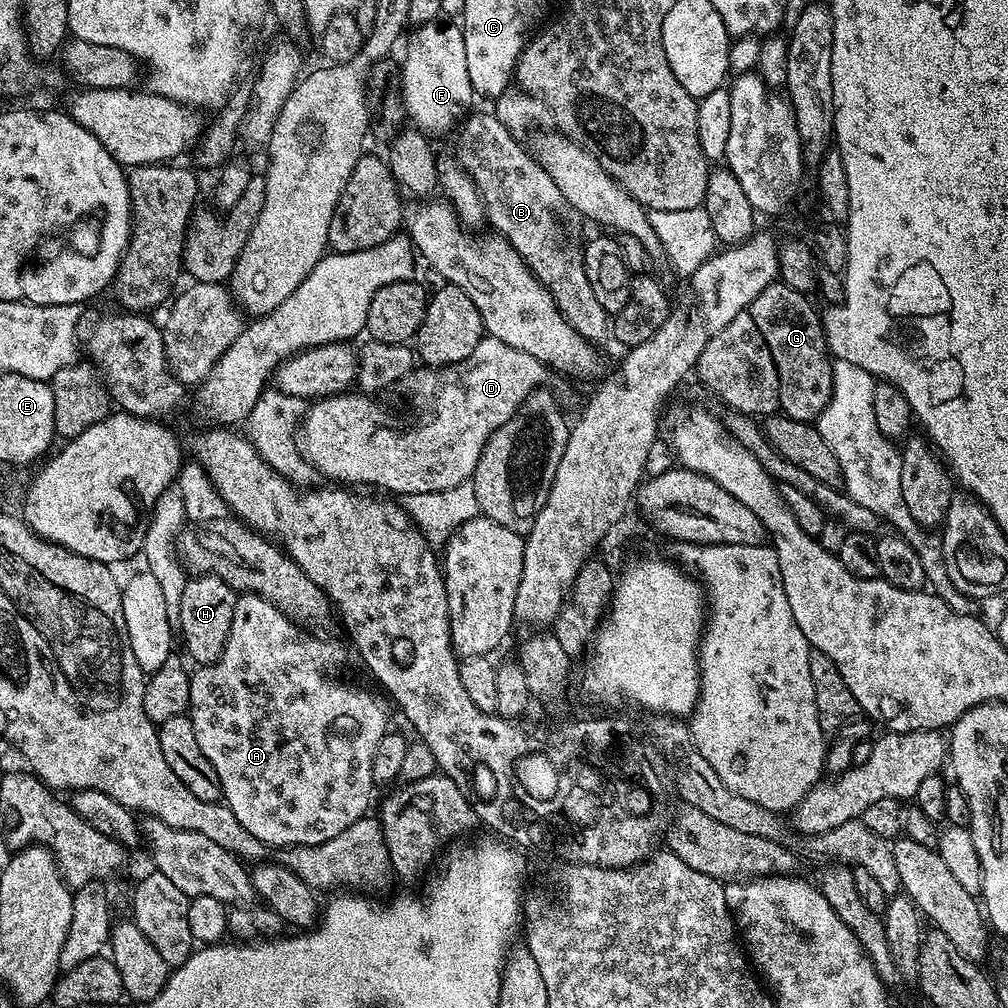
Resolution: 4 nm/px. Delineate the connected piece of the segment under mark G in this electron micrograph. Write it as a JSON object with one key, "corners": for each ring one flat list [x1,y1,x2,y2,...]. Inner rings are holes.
{"corners":[[777,282,766,286,750,309,770,354,774,354,774,366,780,383,780,412,792,419,815,422,826,410,832,397,832,361,828,343,824,341,824,325,821,313,816,312,809,297]]}

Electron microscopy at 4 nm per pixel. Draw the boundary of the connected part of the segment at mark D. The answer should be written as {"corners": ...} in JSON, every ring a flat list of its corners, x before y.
{"corners":[[485,334,478,342,478,346,474,346,474,354,470,354,470,358,462,358,462,362,448,364,445,368,420,366,404,377,400,384,400,389,410,400,412,406,412,414,410,415,394,414,382,406,377,397,358,390,343,391,333,396,320,397,313,403,314,408,308,416,308,420,312,423,313,428,318,430,319,449,316,452,316,460,314,459,315,467,319,473,321,471,334,480,352,482,354,484,370,484,392,492,398,492,402,494,401,496,409,496,414,493,445,492,459,484,467,484,471,481,474,470,480,461,479,457,482,454,482,450,486,446,488,439,494,434,494,430,501,428,518,411,522,406,522,402,535,388,549,383,547,381,548,375,550,375,548,365,543,364,538,358,534,358,534,354,526,354,526,350,514,350,514,346,506,346,506,342,498,342,498,338]]}

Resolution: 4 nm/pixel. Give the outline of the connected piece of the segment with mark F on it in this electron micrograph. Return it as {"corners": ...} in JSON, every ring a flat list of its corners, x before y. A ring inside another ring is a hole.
{"corners":[[444,22,440,24,422,24,415,29,412,37,409,35,408,49,404,52,402,59,402,71,400,73,400,83,404,90,404,111,407,119,415,127,429,137,435,138,439,132,448,132,457,127,469,115,473,107,474,93,470,82,470,70,466,68,466,42,464,41,464,29,459,23]]}

